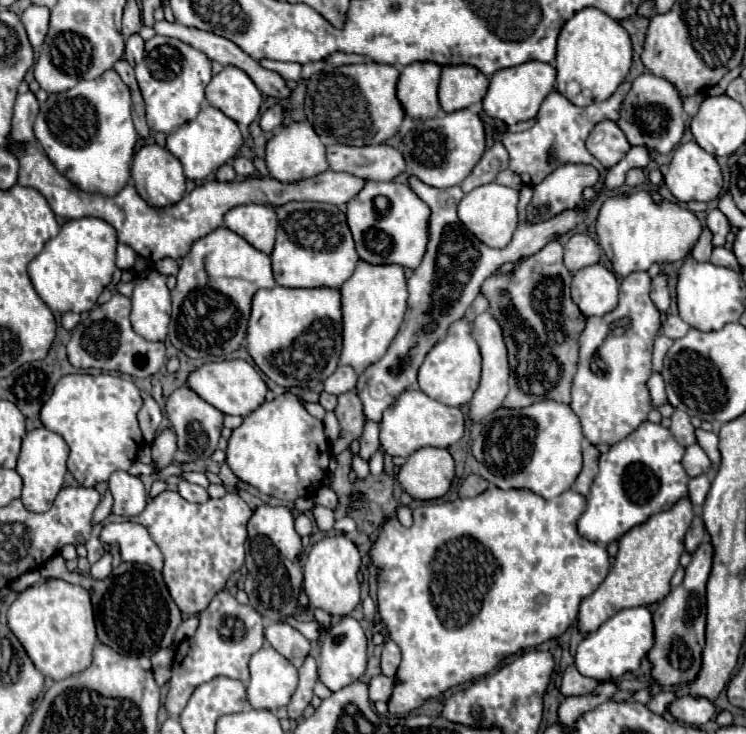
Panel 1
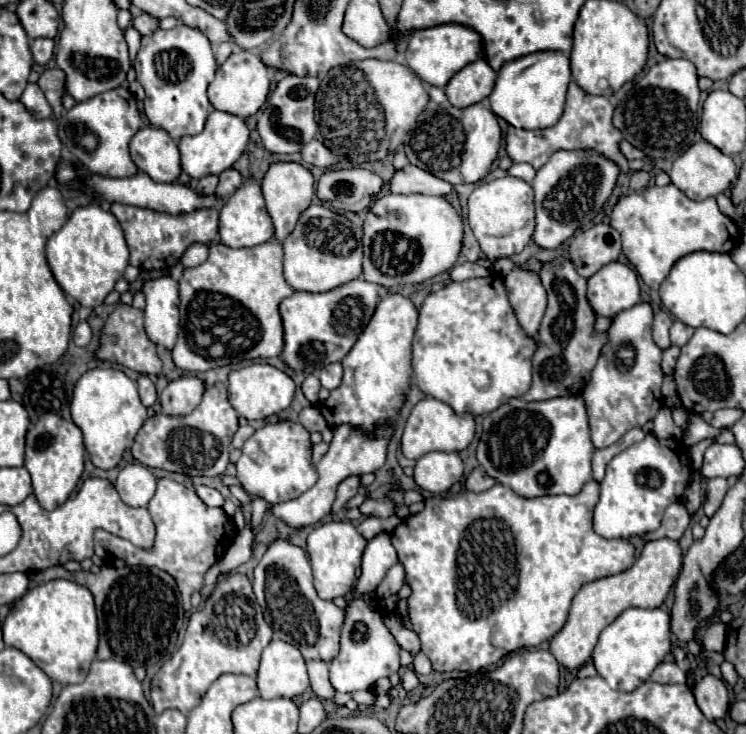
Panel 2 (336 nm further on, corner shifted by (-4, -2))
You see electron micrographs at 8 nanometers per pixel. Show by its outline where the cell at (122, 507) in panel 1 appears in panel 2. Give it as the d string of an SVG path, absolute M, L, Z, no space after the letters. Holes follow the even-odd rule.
M143 464L125 466L115 480L115 488L121 500L133 508L147 506L155 494L155 486L157 486L157 478Z

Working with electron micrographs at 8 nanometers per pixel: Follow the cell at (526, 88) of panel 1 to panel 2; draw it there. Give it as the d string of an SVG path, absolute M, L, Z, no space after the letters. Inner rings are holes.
M535 52L503 64L489 96L491 110L515 128L539 130L553 126L563 114L565 94L571 80L569 58L563 52Z

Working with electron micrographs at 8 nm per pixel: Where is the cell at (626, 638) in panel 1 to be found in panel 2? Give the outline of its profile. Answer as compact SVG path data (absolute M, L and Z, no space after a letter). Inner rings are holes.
M627 608L601 632L599 642L593 650L593 664L597 668L597 674L603 676L613 690L631 692L631 688L637 688L651 676L655 666L669 654L669 650L669 614L661 608Z

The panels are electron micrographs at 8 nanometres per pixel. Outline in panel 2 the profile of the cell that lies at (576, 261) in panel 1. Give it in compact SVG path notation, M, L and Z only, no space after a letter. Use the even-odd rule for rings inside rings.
M597 224L585 232L577 232L569 244L569 258L571 258L577 274L583 278L593 276L601 266L615 262L619 258L619 254L621 254L621 238L619 238L619 232L615 232L609 224Z

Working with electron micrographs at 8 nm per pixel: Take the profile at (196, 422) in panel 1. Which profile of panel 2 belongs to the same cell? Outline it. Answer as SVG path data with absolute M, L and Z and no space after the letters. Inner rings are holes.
M217 382L205 390L201 404L191 414L181 418L155 414L149 418L135 436L131 452L149 468L163 468L187 476L219 476L229 464L229 444L235 430L237 412L227 400L225 384Z

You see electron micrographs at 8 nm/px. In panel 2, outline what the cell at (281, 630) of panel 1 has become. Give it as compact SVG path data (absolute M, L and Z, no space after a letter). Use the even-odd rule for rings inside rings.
M305 660L305 664L307 664L307 672L309 672L309 680L315 696L333 698L335 690L329 682L329 664L323 660Z

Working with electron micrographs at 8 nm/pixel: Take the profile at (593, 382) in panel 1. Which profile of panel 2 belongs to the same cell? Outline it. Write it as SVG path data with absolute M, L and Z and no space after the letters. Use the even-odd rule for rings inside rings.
M639 302L613 318L613 324L607 332L607 344L601 348L591 378L583 388L583 400L587 404L591 440L595 448L611 446L627 430L641 428L643 424L653 420L663 406L663 372L659 366L661 348L651 338L651 326L653 308L647 302Z

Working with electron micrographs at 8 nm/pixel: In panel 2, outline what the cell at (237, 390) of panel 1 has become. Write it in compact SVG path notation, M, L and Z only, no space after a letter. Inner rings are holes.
M249 364L249 366L239 368L229 374L227 392L229 392L231 406L237 410L239 416L243 416L247 420L265 420L265 418L289 408L293 394L295 394L295 384L285 372L281 372L269 364Z

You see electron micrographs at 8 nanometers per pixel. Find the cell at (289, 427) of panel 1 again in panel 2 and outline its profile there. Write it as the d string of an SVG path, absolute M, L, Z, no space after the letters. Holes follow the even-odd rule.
M281 422L281 424L265 424L255 430L255 434L241 448L241 458L237 466L237 480L241 486L269 504L279 504L291 500L305 490L309 490L317 482L317 468L311 460L311 438L309 430L299 422Z

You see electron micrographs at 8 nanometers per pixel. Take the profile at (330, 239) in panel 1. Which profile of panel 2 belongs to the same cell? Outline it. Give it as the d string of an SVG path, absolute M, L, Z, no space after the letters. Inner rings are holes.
M311 204L299 216L295 230L283 240L283 272L293 290L303 292L329 292L361 276L361 226L355 226L347 216L337 214L325 206Z

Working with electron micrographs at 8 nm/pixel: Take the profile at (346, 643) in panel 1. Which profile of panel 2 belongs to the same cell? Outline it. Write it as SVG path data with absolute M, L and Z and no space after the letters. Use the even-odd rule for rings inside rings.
M355 598L347 604L341 628L341 650L329 664L331 684L337 692L369 690L379 678L389 676L401 668L399 646L395 644L395 638L387 632L381 618L381 610L369 608L361 598Z

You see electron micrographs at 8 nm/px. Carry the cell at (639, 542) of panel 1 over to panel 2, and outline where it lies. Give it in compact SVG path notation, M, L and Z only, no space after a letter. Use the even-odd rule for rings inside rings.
M661 538L655 542L651 540L643 546L633 566L627 568L623 574L607 576L607 578L585 584L573 598L567 624L553 636L549 644L555 660L569 670L577 670L591 658L591 652L597 644L601 630L607 628L623 610L631 606L659 608L679 576L681 558L683 558L683 550L677 540L671 540L671 538Z

